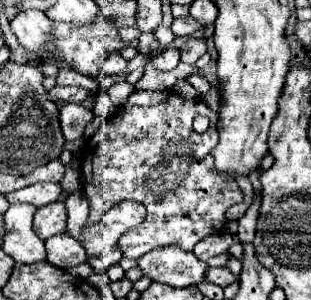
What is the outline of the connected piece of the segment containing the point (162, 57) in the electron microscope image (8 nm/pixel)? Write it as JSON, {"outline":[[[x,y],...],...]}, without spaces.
{"outline":[[[170,48],[170,50],[164,50],[160,52],[158,56],[152,58],[152,64],[158,68],[158,70],[174,70],[180,62],[180,52],[176,48]]]}

